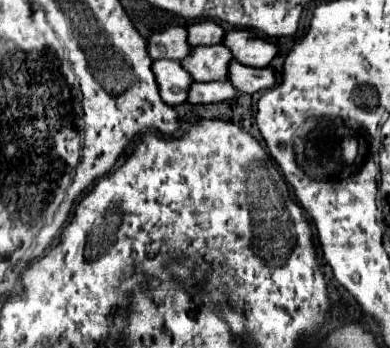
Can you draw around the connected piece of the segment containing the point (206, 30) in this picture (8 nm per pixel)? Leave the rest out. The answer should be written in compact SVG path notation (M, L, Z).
M199 21L193 25L187 25L187 41L191 47L195 45L217 45L223 41L225 29L215 21Z

